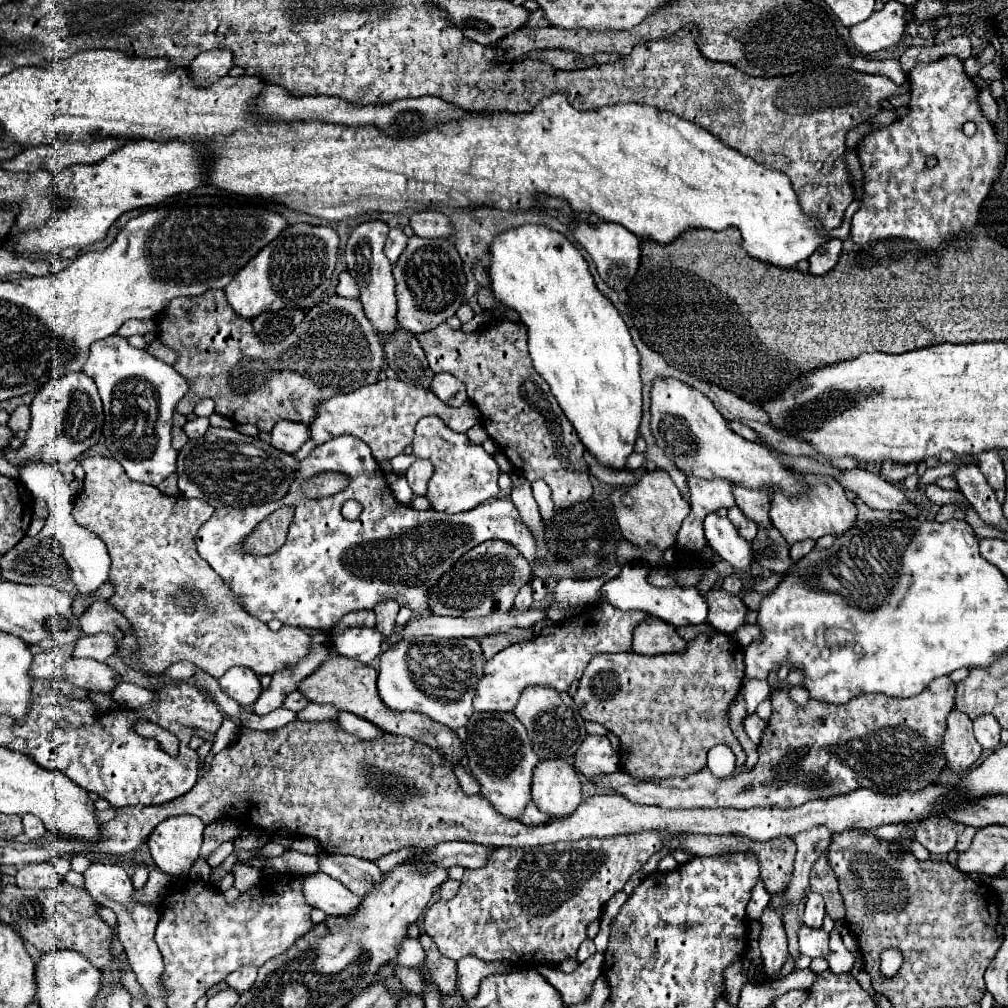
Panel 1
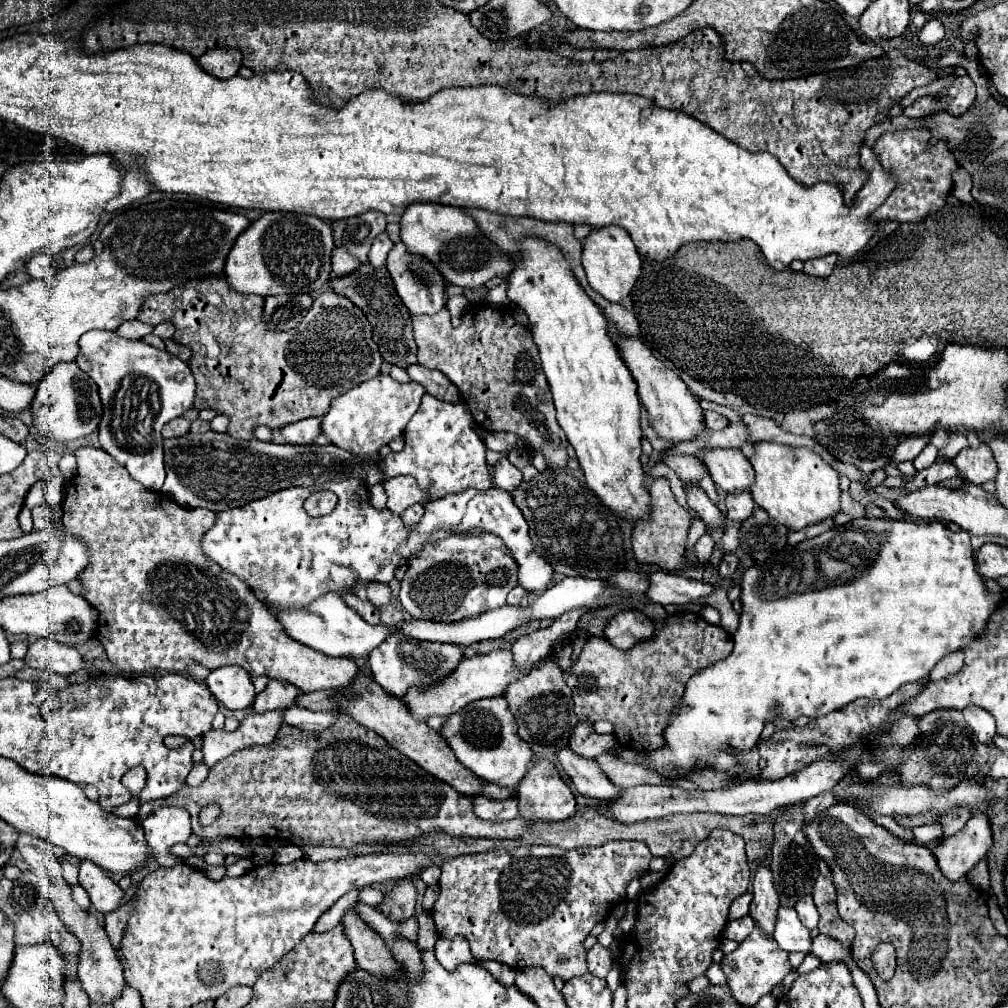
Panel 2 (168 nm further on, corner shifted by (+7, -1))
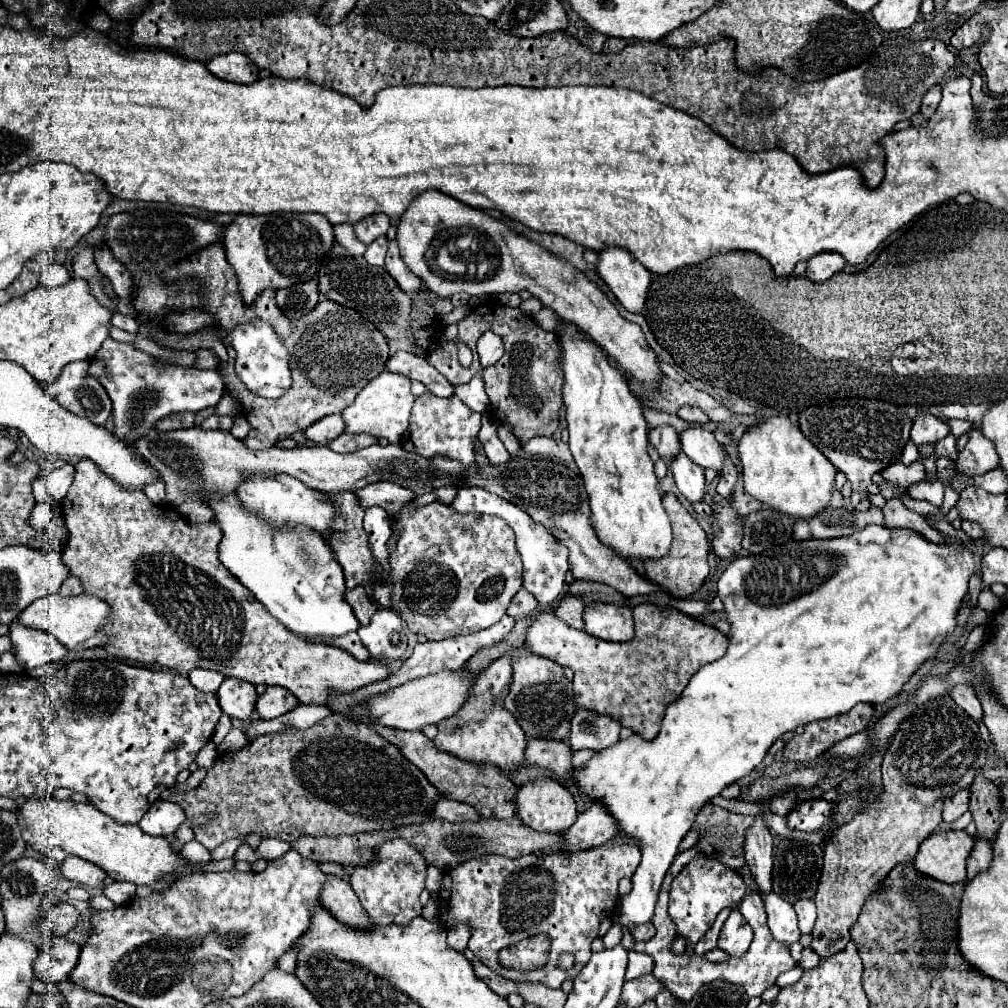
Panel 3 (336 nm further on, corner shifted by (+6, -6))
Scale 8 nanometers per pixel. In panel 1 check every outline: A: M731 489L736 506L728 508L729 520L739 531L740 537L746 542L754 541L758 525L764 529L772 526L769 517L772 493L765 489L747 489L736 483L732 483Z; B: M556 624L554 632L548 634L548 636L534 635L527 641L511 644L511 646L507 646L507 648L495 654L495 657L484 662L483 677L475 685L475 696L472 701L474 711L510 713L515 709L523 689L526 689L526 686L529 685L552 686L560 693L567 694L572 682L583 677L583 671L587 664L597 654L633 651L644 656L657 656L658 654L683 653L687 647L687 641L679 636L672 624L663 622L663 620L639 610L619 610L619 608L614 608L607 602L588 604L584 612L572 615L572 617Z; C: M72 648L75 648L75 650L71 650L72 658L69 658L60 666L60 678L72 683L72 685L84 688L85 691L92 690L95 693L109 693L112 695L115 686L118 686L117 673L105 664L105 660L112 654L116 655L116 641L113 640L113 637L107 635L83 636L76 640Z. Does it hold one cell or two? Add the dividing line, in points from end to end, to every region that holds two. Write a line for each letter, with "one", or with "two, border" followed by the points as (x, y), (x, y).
A: two, border (736, 506), (747, 516), (757, 525)
B: two, border (650, 617), (645, 617), (634, 628), (630, 643), (631, 650)
C: two, border (72, 655), (90, 657), (104, 663)

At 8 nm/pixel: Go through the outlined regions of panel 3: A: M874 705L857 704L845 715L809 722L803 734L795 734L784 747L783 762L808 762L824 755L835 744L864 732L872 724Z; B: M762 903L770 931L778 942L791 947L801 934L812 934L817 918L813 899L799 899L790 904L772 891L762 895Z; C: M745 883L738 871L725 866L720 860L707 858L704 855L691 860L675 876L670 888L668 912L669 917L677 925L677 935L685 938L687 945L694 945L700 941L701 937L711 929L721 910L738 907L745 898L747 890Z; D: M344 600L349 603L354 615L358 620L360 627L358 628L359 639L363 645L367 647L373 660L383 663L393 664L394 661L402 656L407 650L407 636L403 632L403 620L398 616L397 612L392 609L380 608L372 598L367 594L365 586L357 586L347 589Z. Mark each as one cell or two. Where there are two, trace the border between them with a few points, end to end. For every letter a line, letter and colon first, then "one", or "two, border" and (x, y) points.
A: one
B: two, border (792, 904), (797, 917), (797, 927), (801, 933)
C: one
D: two, border (380, 608), (367, 623), (360, 626)

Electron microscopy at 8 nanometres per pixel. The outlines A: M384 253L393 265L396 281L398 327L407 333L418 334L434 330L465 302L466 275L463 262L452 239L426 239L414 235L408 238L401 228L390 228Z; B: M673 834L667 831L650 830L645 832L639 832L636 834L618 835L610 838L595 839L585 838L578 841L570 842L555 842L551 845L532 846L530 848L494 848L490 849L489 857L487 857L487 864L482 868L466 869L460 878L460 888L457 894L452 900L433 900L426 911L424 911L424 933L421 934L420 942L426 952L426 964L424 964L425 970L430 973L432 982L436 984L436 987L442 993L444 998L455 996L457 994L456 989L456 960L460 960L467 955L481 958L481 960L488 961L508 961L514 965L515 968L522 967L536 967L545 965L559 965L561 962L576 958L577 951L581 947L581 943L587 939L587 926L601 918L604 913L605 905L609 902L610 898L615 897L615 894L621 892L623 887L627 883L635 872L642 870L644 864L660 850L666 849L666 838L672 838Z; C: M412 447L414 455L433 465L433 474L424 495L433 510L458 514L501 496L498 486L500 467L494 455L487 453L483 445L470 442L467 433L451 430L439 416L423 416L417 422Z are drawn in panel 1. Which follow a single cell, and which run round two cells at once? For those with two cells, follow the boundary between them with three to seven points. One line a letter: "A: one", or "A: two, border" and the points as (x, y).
A: two, border (408, 238), (401, 252), (393, 265)
B: two, border (424, 933), (434, 941), (434, 944), (444, 955), (455, 961)
C: one

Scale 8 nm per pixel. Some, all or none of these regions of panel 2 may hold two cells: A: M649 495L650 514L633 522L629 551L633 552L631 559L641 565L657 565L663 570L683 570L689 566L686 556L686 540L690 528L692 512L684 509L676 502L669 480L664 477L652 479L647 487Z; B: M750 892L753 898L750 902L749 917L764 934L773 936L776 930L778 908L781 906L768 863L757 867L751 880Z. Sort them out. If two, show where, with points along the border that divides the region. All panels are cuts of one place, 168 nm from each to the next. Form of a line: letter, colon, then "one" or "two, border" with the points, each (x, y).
A: one
B: one

